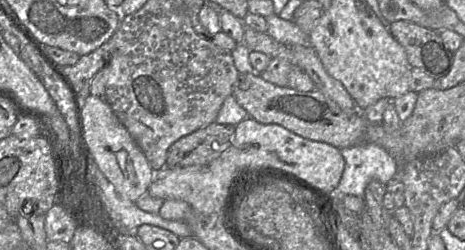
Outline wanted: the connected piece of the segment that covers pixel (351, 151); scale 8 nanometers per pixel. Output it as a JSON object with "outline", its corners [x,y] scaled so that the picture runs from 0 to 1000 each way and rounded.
{"outline":[[[768,576],[729,600],[742,640],[742,672],[714,776],[781,788],[787,744],[800,720],[830,740],[854,708],[852,644],[811,576]]]}

